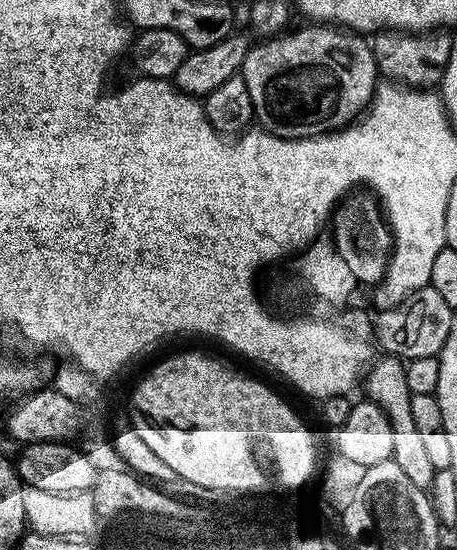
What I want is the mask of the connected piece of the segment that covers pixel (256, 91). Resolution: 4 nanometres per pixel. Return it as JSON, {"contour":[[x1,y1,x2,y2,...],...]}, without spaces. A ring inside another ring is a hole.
{"contour":[[304,23,301,29,293,28,291,31,277,33,267,39,261,40,260,45,253,44,249,48,242,75,246,79,246,88,250,90,250,103,255,120,269,133,279,137,289,137,290,139,302,139,303,137,317,137,320,133,331,133,337,129,345,128,357,120,372,104,372,97,378,88,378,70,376,60,372,54,372,46,361,34,353,33,343,27,329,25,327,23]]}

